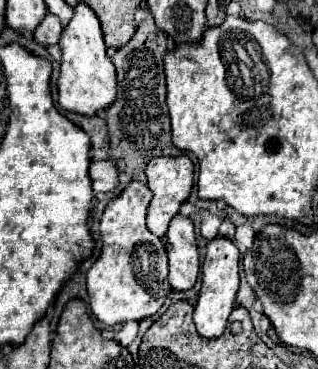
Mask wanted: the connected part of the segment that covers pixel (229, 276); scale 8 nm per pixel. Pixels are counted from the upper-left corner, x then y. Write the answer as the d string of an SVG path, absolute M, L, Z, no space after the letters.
M214 238L208 242L206 258L202 262L202 290L198 294L198 304L194 308L194 324L202 338L220 338L226 330L228 316L234 308L236 292L240 288L240 252L228 238Z

